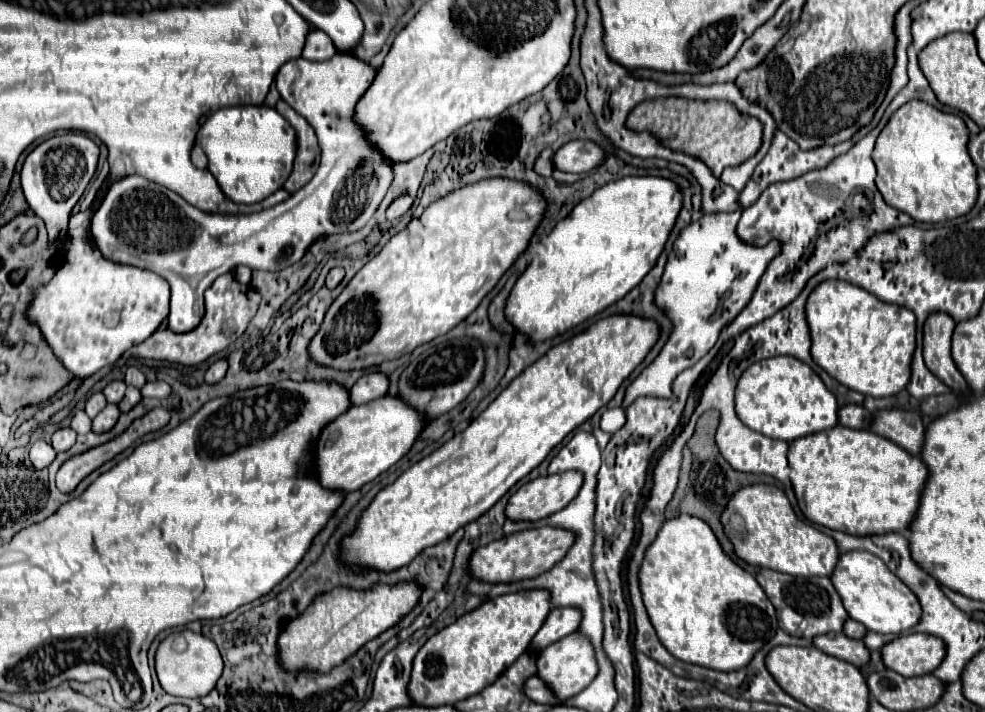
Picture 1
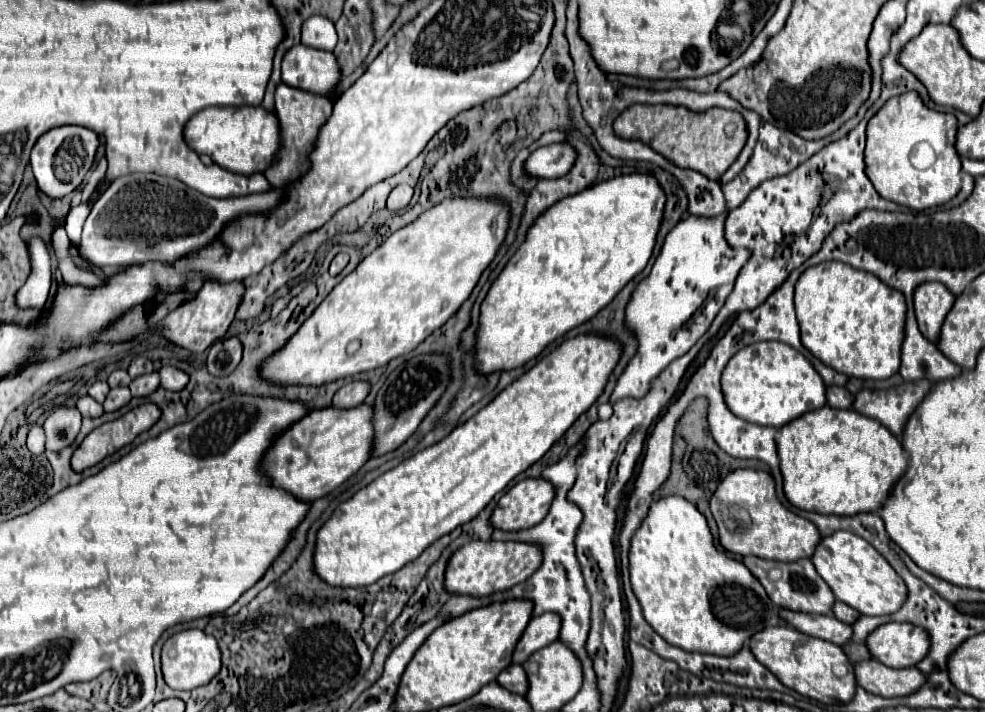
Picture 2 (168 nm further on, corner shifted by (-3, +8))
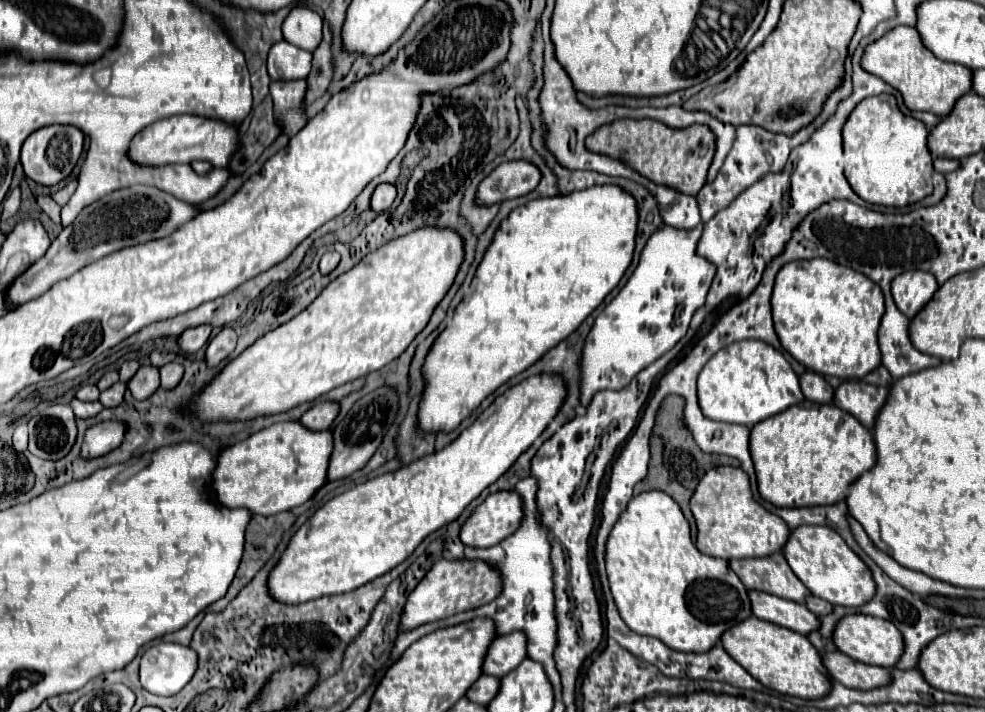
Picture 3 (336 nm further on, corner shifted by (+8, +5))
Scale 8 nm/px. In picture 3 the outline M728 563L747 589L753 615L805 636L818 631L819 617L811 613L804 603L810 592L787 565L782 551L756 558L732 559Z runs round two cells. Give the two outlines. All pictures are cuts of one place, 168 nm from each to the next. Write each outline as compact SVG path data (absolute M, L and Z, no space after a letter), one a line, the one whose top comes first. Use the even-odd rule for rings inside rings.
M782 551L756 558L732 559L728 563L746 589L798 603L804 603L810 593L787 565Z
M747 589L747 594L753 615L757 618L805 636L818 631L819 617L811 613L805 603L760 593L754 589Z

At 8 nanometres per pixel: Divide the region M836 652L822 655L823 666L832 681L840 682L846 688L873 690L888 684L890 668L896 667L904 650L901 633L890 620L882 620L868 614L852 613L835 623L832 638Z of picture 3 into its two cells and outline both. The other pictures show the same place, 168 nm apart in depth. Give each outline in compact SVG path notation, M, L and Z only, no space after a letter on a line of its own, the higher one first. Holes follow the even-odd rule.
M852 613L841 618L835 623L830 640L833 641L838 652L842 652L853 660L887 669L896 667L904 650L901 633L895 625L890 620L882 620L868 614Z
M838 651L823 654L822 662L832 681L840 682L846 688L856 690L873 690L873 688L879 688L879 686L888 684L891 679L890 669L853 660L853 658L850 658Z

